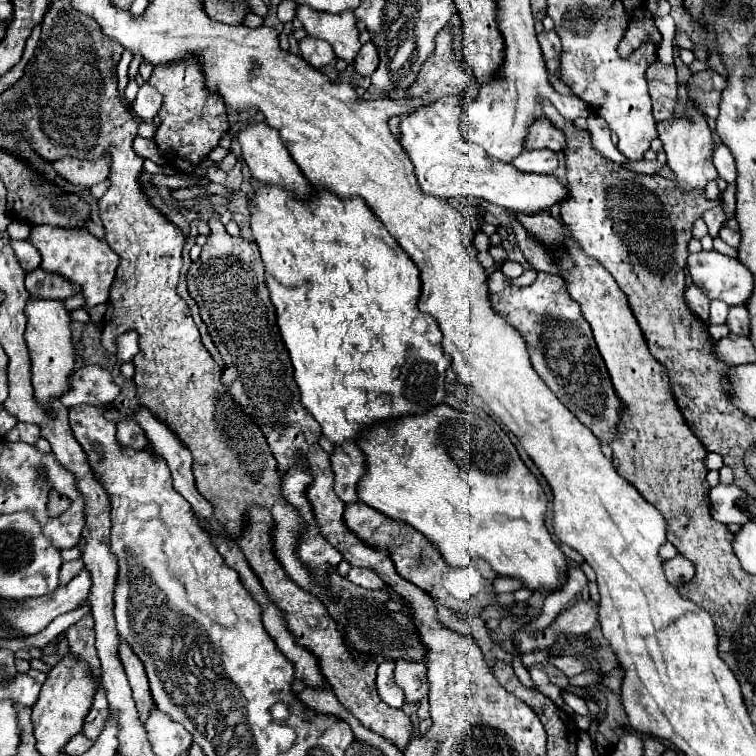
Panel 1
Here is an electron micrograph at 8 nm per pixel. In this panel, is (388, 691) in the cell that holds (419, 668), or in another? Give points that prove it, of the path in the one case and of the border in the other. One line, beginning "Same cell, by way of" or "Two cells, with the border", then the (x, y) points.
Two cells, with the border (395, 662), (394, 678), (397, 682), (397, 685), (404, 691), (406, 704)

